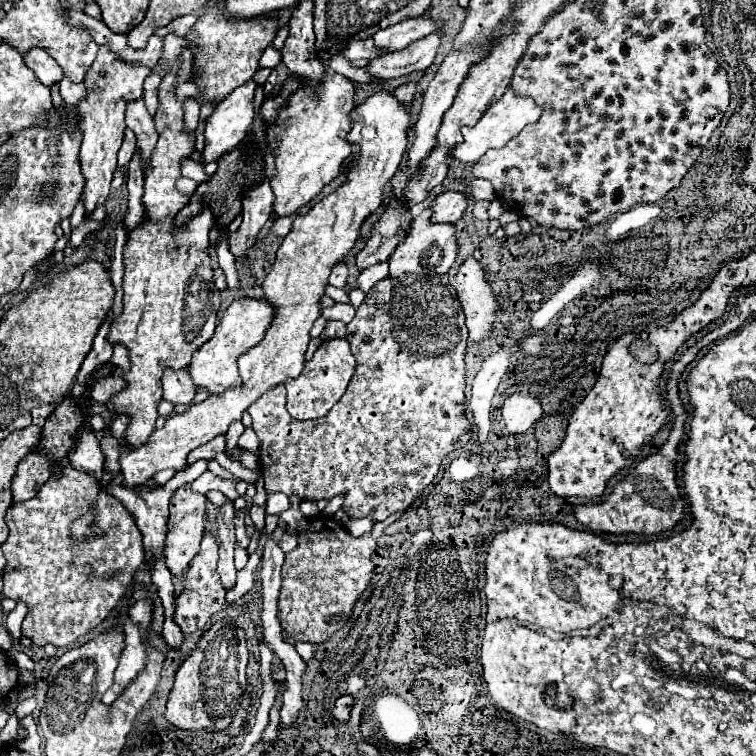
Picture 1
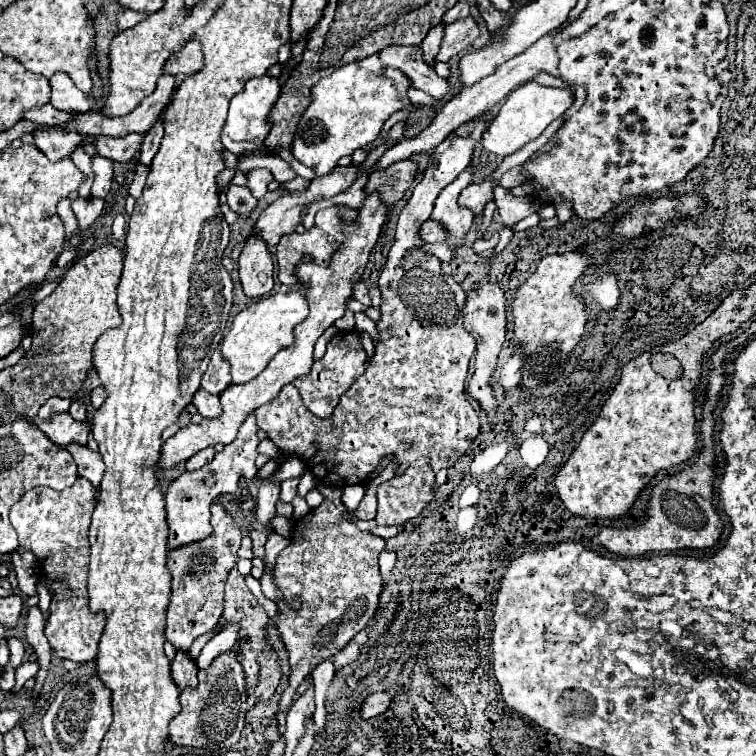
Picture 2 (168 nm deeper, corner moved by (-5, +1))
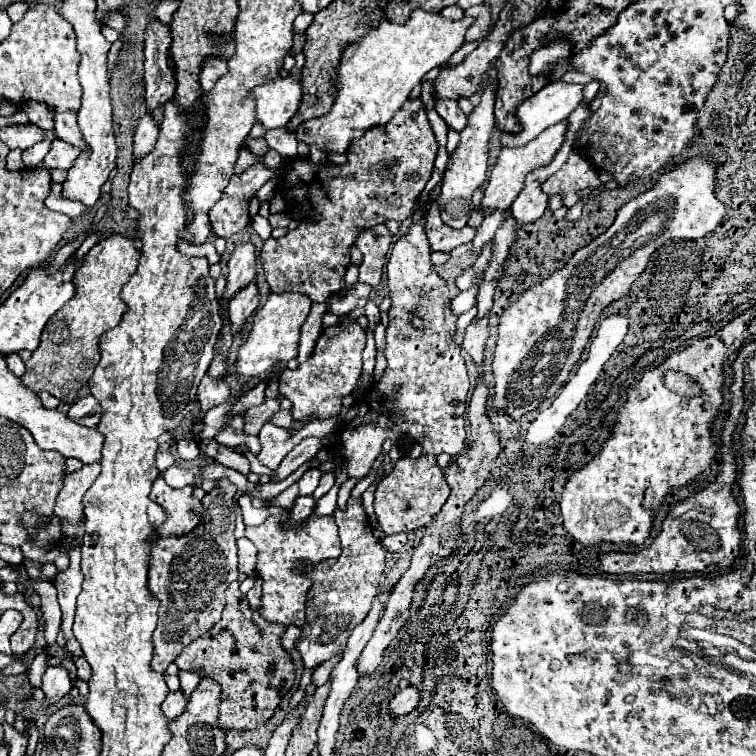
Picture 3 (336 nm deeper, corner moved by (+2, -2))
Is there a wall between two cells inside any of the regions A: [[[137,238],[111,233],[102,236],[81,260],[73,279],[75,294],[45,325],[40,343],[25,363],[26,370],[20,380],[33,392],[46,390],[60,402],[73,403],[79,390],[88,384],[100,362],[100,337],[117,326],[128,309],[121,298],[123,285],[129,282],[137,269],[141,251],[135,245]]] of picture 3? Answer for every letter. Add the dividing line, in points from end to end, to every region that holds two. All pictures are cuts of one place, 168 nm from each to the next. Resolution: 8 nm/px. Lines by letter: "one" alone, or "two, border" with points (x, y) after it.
A: one

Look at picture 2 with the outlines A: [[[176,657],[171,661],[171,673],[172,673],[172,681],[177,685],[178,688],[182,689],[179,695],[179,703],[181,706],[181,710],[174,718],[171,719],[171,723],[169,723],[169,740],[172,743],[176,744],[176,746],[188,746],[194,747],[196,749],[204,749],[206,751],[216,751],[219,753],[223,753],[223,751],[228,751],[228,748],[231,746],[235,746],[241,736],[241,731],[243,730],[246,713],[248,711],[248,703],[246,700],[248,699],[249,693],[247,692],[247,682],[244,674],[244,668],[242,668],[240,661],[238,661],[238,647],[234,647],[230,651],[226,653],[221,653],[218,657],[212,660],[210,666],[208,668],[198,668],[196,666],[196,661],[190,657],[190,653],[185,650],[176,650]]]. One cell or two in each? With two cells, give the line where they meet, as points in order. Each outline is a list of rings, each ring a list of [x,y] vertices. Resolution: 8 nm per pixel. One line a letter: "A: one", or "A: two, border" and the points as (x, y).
A: two, border (199, 668), (196, 674), (197, 685), (195, 687), (186, 687), (182, 690)

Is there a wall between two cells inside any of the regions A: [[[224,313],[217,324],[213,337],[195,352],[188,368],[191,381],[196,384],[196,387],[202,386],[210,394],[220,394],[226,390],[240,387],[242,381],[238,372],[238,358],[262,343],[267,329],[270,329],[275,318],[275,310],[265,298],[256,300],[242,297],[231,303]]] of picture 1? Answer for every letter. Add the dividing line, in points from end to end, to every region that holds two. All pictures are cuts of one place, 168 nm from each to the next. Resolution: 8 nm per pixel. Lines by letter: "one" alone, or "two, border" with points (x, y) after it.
A: one

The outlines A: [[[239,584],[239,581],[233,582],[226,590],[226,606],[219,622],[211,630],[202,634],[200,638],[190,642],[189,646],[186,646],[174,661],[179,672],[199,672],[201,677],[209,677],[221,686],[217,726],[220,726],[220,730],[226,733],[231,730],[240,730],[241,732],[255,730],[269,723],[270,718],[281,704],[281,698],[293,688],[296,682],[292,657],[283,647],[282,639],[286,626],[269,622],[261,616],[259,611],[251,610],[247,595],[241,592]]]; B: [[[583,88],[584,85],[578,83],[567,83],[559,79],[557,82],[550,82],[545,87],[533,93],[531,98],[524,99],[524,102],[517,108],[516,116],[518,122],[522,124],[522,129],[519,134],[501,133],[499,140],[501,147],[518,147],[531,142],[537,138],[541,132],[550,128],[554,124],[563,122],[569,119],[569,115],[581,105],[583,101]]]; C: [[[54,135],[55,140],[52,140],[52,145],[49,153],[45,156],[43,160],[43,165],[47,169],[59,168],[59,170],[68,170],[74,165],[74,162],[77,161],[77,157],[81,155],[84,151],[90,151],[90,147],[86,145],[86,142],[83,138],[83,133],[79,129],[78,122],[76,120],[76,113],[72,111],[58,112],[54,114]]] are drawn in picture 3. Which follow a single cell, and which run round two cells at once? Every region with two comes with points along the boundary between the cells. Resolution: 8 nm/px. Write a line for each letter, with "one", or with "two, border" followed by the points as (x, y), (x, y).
A: one
B: one
C: two, border (56, 139), (71, 143), (81, 152)

